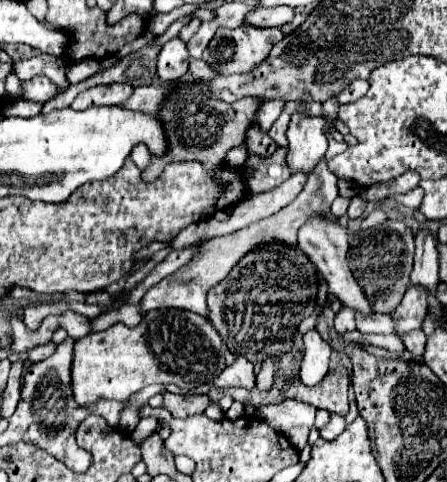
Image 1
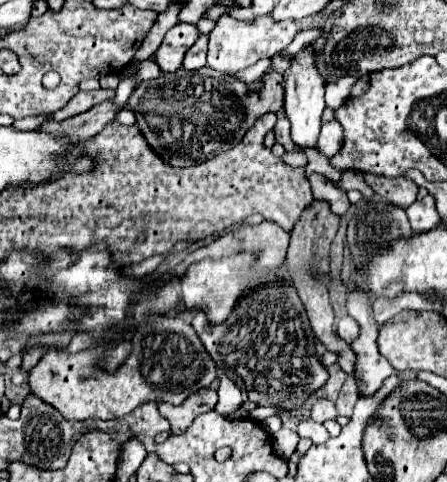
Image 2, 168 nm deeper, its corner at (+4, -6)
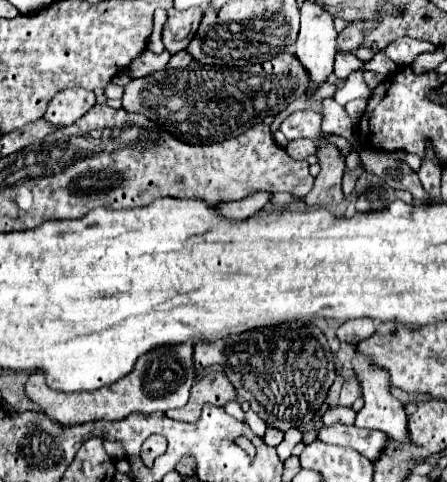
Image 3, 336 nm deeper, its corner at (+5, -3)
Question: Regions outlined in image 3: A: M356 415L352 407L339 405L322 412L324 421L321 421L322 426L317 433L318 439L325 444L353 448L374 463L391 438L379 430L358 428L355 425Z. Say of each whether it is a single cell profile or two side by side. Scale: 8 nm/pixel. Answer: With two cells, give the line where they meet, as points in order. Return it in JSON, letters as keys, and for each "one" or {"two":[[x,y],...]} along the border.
{"A":{"two":[[322,425],[331,425],[333,423],[354,425]]}}

